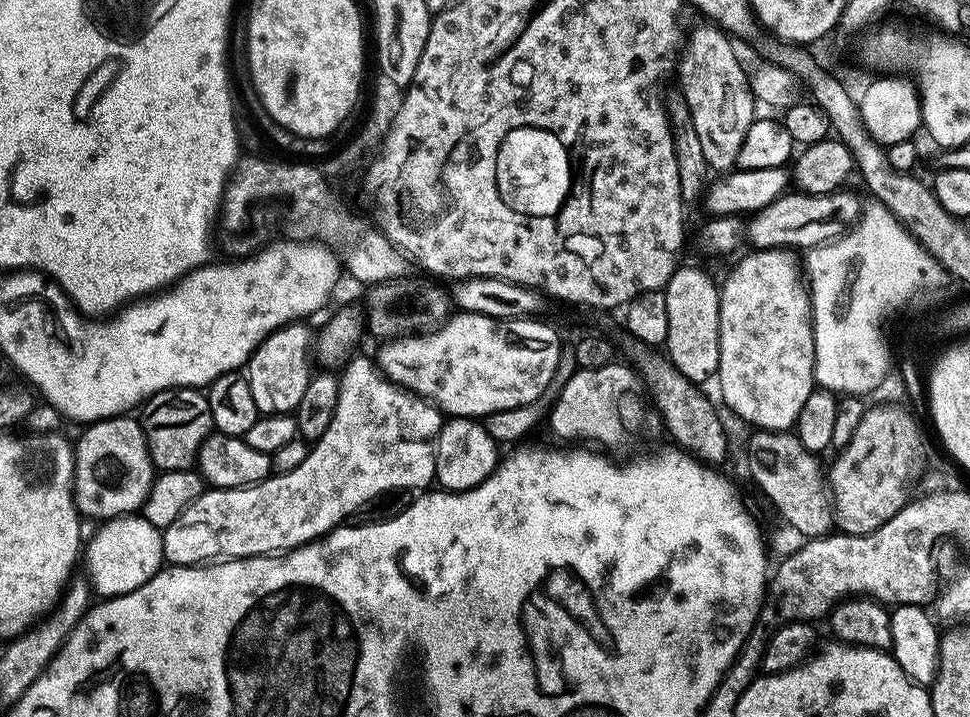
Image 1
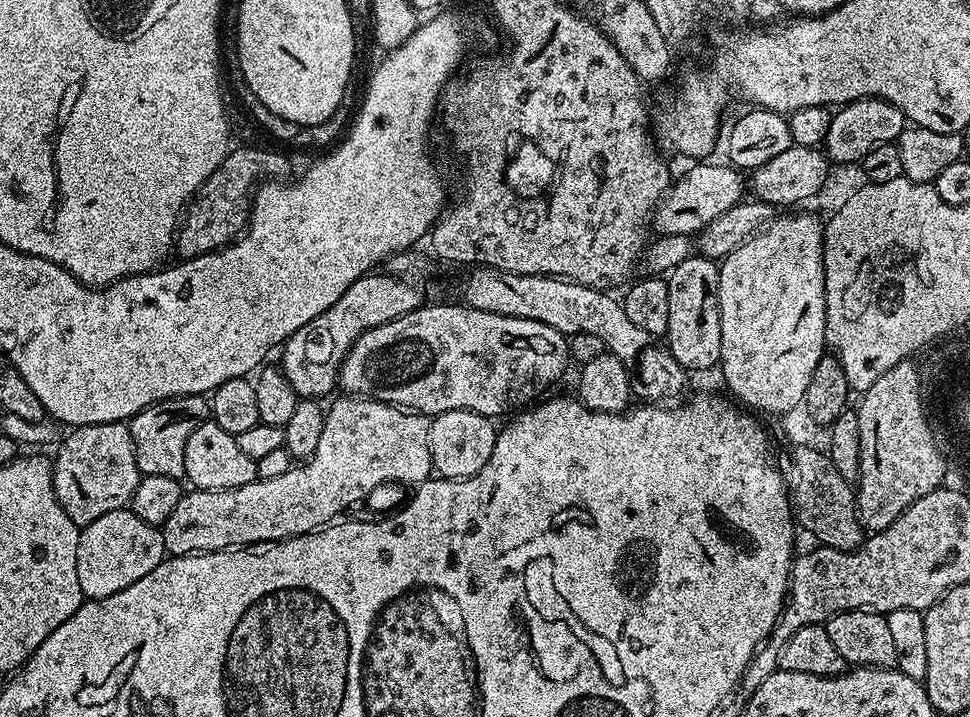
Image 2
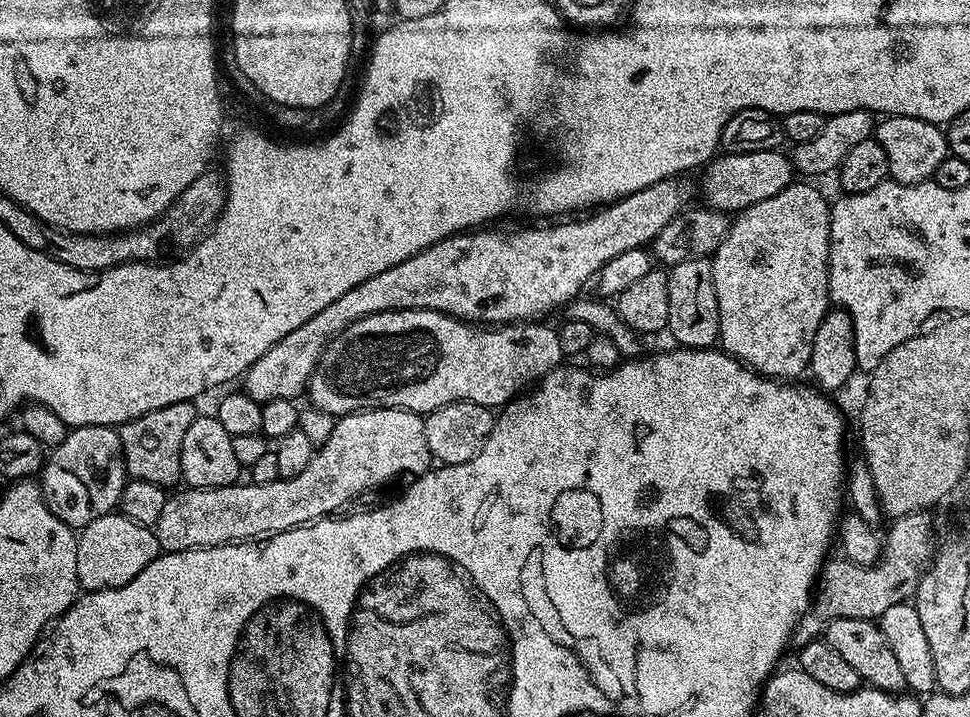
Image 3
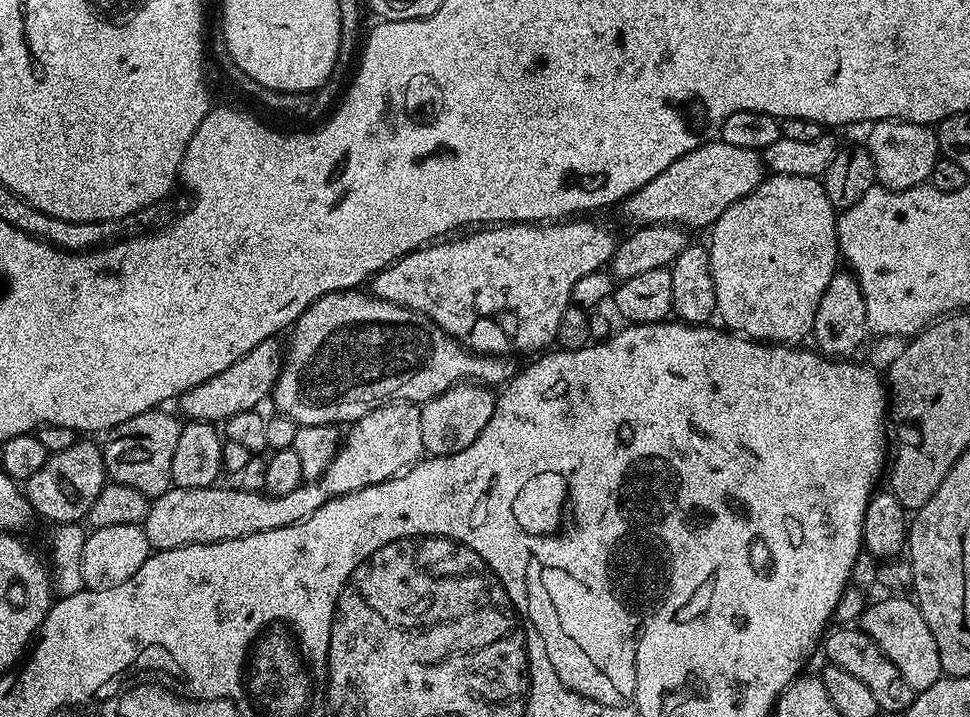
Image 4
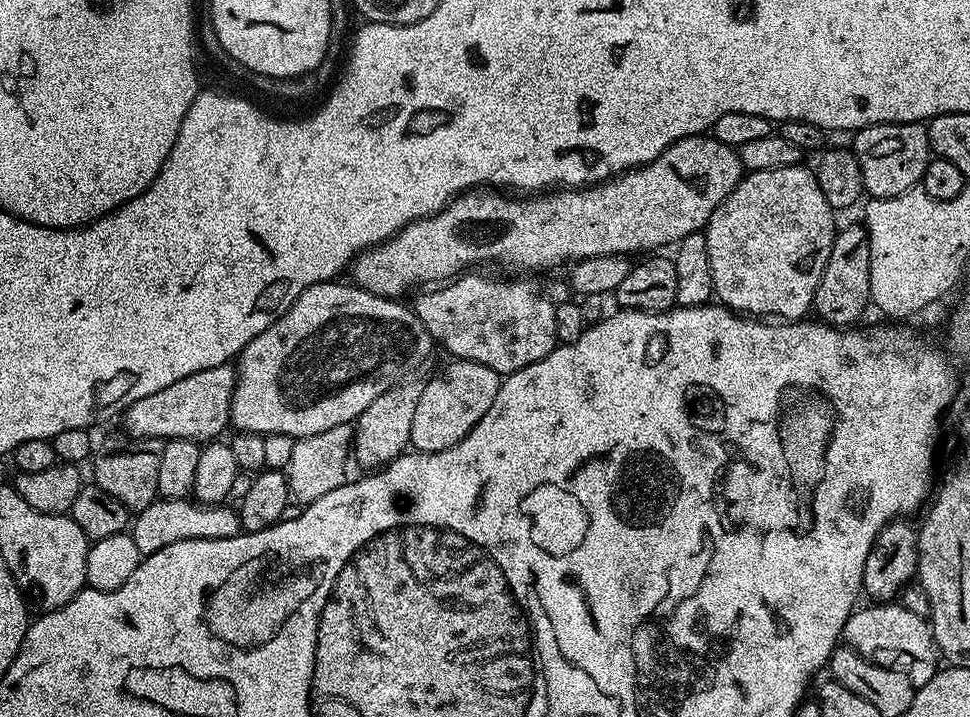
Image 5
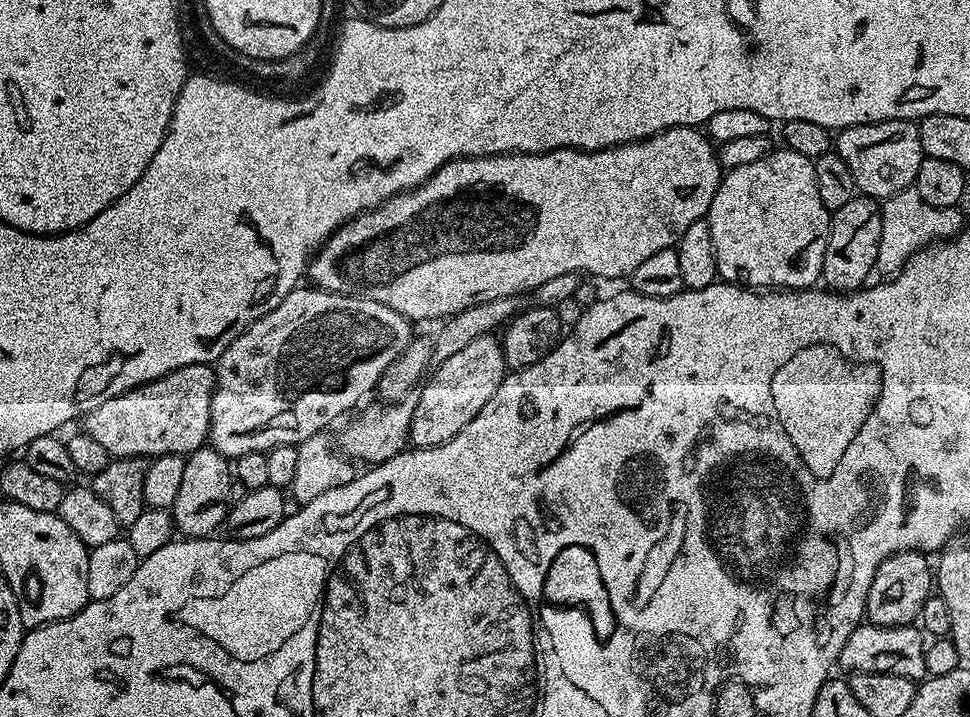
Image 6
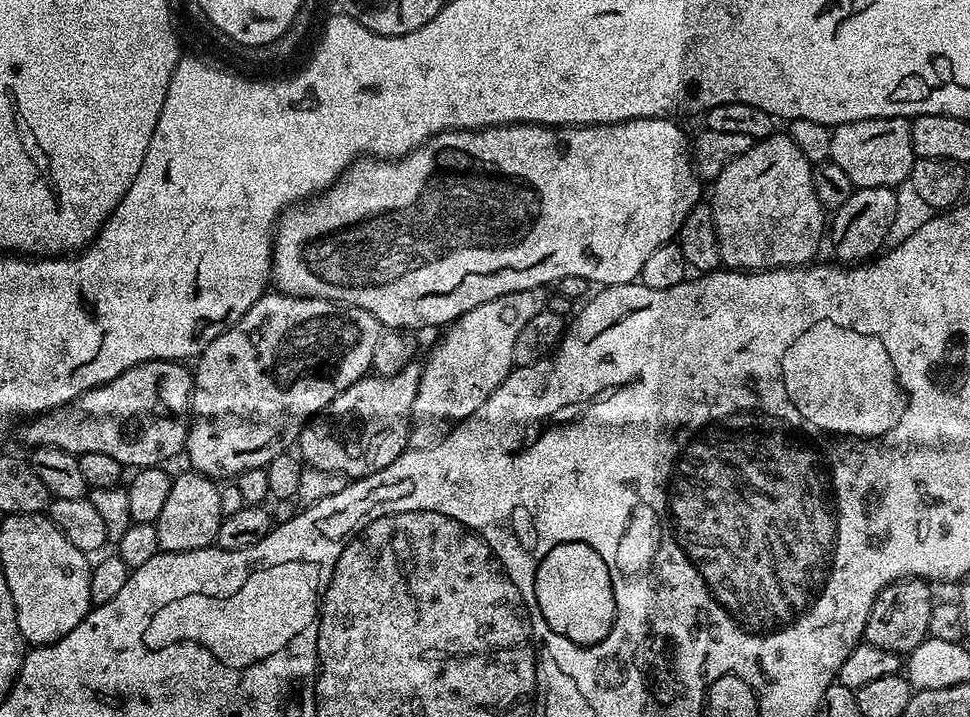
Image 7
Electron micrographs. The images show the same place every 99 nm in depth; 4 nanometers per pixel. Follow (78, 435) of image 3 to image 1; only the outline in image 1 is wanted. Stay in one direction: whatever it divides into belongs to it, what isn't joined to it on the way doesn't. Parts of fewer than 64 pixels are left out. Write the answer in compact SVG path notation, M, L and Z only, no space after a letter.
M125 414L123 416L111 416L108 420L98 420L95 424L87 425L83 429L84 432L80 436L80 441L75 441L74 444L74 455L76 461L74 462L74 474L72 475L72 498L76 502L76 510L80 513L81 517L87 518L88 516L95 522L108 521L114 519L116 516L127 516L129 514L136 514L141 511L144 507L144 499L146 494L150 490L154 479L154 469L152 467L152 459L148 453L148 443L144 437L144 426L139 419L131 420L131 415Z

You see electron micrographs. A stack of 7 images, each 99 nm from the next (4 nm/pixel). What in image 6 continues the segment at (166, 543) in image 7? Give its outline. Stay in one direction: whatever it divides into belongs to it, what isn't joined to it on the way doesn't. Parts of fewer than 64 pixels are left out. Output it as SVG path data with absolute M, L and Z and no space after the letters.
M205 446L188 453L184 465L186 471L182 474L182 487L178 489L178 498L174 498L174 506L170 510L172 522L181 537L203 540L225 527L230 507L230 486L234 479L230 460L215 448Z

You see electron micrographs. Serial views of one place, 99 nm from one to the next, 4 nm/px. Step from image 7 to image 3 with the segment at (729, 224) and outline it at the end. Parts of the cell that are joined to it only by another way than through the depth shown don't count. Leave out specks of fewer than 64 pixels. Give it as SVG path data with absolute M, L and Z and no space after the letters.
M793 182L785 186L774 198L762 198L762 202L754 202L748 208L735 213L731 221L726 238L722 246L710 258L714 270L714 294L718 294L718 318L720 319L719 347L741 364L749 367L762 376L781 382L792 382L796 376L808 372L810 354L814 350L814 334L818 334L818 326L824 315L830 311L830 297L828 295L828 251L830 250L830 200L827 200L812 182Z

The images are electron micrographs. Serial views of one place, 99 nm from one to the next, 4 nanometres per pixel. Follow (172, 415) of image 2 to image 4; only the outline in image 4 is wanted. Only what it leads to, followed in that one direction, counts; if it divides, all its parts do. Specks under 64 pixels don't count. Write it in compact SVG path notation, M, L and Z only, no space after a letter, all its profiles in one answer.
M168 410L143 412L108 429L102 440L102 451L111 483L132 486L149 498L166 494L174 487L170 465L174 462L174 449L178 446L182 420L179 415L171 416L164 411Z

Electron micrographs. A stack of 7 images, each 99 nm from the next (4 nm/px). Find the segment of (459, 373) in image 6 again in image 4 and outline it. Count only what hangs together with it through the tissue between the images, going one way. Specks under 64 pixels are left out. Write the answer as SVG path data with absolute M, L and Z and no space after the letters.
M461 382L419 405L425 453L428 456L449 456L458 454L458 450L466 450L466 446L470 446L470 442L482 434L486 422L490 422L496 398L497 393L491 387L475 382Z

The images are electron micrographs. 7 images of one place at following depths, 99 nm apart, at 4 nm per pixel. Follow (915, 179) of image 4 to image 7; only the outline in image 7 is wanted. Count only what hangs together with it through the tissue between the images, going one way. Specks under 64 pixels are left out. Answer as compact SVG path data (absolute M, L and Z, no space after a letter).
M905 117L874 118L846 122L832 128L830 138L830 159L850 178L853 189L891 188L895 189L909 179L912 167L918 159L912 145L912 126Z

